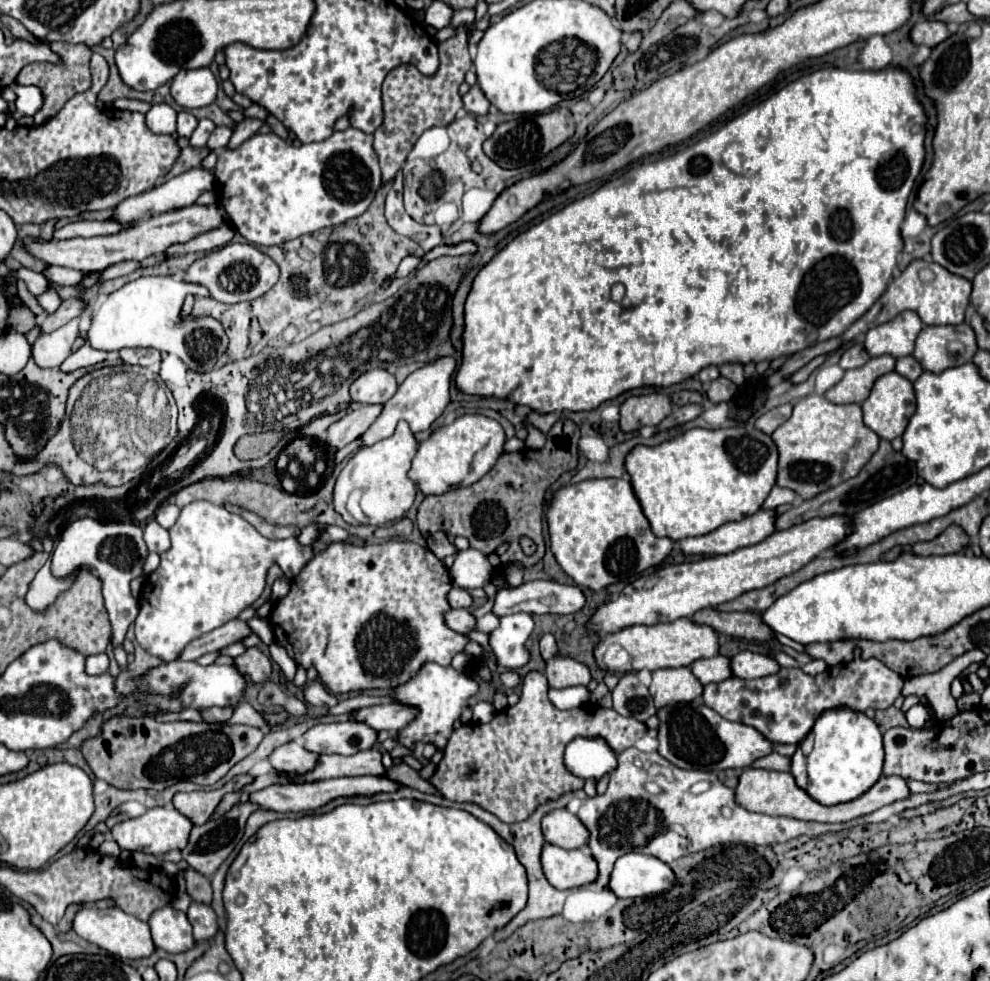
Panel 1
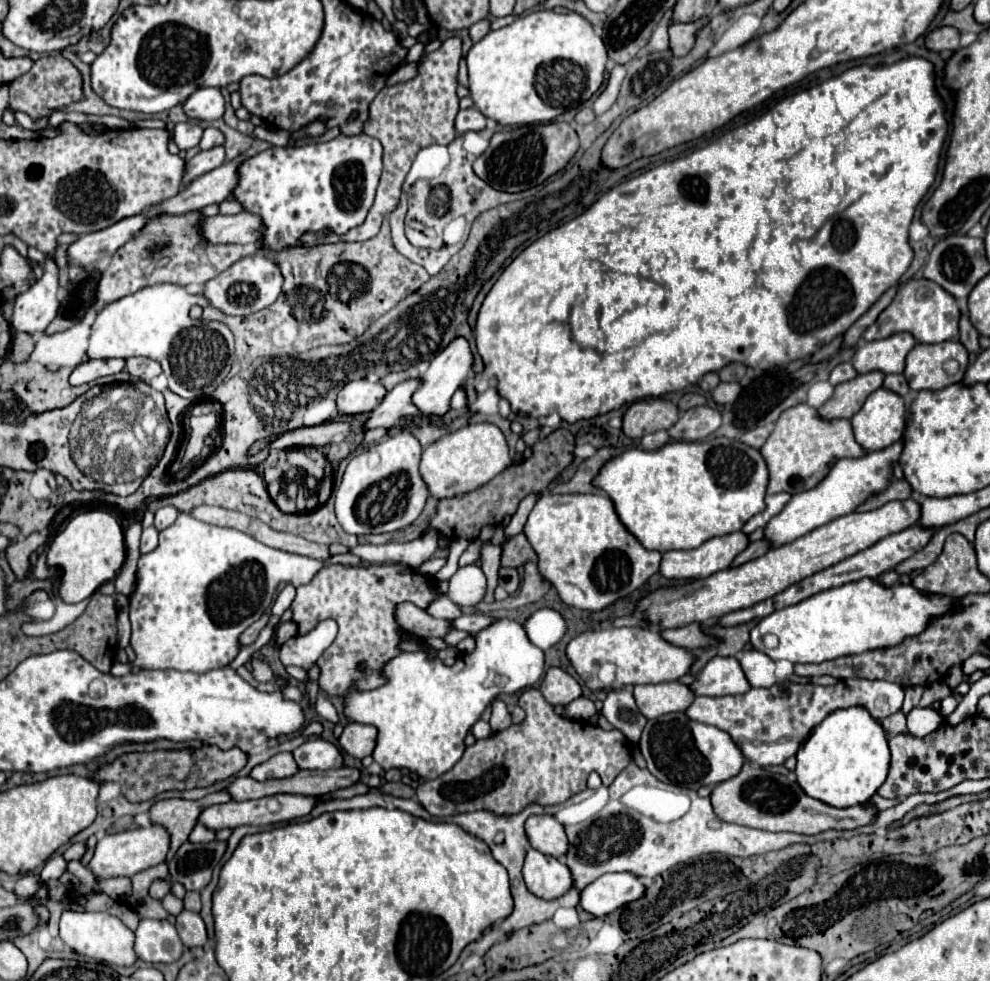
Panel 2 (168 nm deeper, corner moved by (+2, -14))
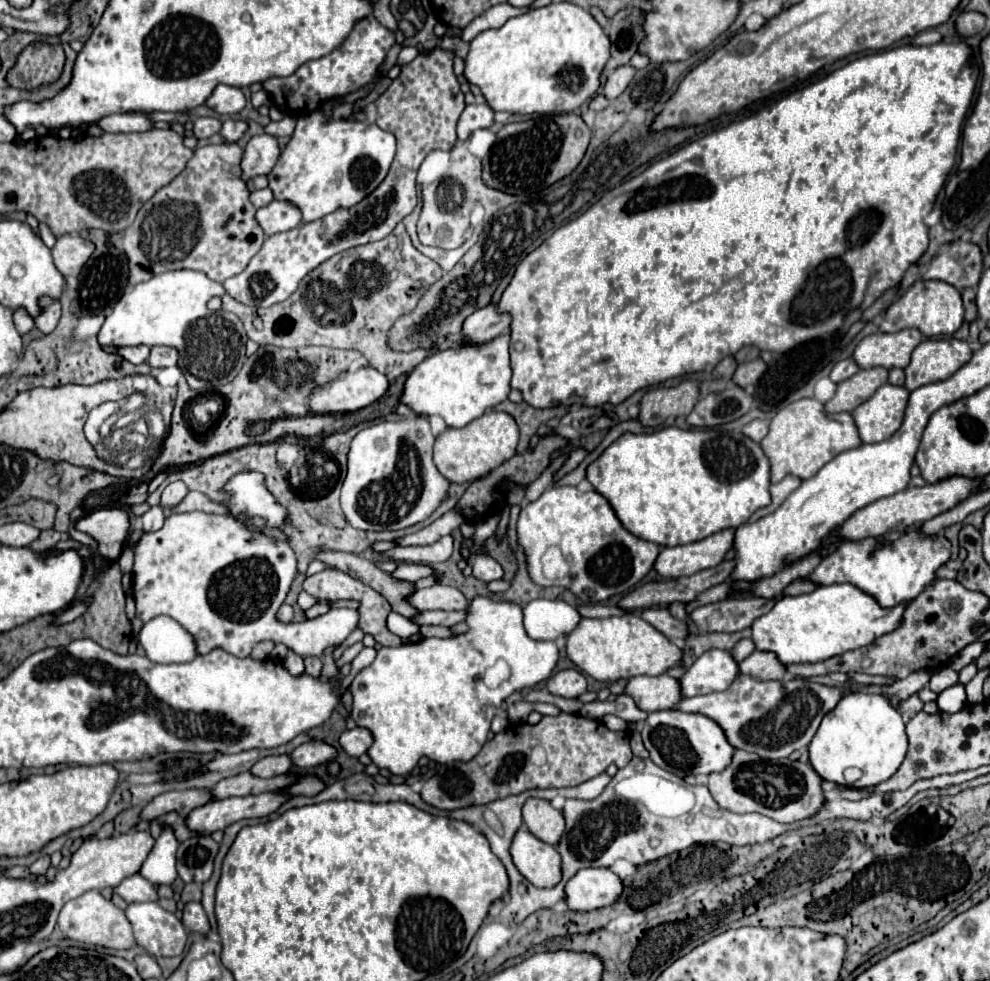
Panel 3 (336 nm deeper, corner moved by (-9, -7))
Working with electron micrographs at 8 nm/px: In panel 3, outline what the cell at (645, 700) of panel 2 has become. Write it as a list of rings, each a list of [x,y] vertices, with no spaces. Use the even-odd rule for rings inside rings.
[[[669,674],[635,676],[627,680],[625,694],[633,696],[639,708],[643,708],[645,712],[671,710],[683,700],[681,682],[677,678],[671,678]]]

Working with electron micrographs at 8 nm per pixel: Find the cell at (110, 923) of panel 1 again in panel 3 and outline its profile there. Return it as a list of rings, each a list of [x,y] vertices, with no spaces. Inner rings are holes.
[[[97,890],[85,892],[83,896],[69,900],[59,914],[59,928],[67,938],[93,944],[93,946],[103,946],[103,948],[113,948],[113,950],[127,950],[135,946],[133,928],[125,912],[119,910],[111,900],[101,898],[101,892]]]

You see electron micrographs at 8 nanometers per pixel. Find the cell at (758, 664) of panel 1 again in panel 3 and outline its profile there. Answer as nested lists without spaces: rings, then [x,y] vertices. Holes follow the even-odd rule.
[[[711,650],[705,652],[687,672],[679,678],[683,696],[723,692],[739,676],[739,664],[731,652]]]

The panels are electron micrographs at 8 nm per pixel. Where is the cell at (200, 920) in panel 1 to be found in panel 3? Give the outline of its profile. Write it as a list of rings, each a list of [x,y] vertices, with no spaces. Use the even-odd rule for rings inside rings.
[[[189,902],[183,910],[183,924],[187,930],[195,932],[195,934],[207,934],[209,932],[209,920],[207,914],[201,906],[201,902]]]

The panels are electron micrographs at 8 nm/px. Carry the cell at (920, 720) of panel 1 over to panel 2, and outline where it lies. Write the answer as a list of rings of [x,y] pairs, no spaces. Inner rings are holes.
[[[914,707],[908,713],[908,733],[914,737],[924,737],[924,735],[936,731],[936,727],[940,727],[940,723],[942,723],[942,717],[934,709]]]

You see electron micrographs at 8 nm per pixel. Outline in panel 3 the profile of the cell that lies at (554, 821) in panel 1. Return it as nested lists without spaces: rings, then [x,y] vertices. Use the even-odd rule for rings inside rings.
[[[529,798],[523,806],[523,822],[539,840],[557,846],[565,832],[565,818],[547,800]]]

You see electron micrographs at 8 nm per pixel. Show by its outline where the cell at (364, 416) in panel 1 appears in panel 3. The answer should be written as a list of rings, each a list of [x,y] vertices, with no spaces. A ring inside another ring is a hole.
[[[509,334],[495,338],[483,346],[459,344],[437,356],[425,358],[405,382],[401,404],[409,406],[419,416],[441,416],[447,426],[461,428],[483,416],[487,410],[507,400],[511,382],[509,364]]]

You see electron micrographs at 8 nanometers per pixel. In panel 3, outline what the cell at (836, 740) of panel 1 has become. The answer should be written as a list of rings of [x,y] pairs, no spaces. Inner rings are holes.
[[[849,692],[839,704],[823,718],[817,734],[809,744],[809,762],[815,772],[829,782],[845,786],[843,772],[847,768],[859,768],[863,774],[853,786],[871,788],[889,780],[901,766],[907,752],[905,724],[897,708],[881,694]]]

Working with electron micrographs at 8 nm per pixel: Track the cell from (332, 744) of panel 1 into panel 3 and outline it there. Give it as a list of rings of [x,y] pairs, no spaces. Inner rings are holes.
[[[323,740],[305,742],[291,752],[291,760],[299,770],[307,770],[307,768],[313,768],[319,764],[327,764],[327,762],[335,760],[335,756],[337,756],[335,746],[331,746]]]

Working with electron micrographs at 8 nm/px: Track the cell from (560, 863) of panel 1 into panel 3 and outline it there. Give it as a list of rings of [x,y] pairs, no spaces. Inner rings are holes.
[[[525,826],[511,844],[511,856],[519,872],[537,888],[553,888],[561,882],[561,854],[555,846],[535,838]]]

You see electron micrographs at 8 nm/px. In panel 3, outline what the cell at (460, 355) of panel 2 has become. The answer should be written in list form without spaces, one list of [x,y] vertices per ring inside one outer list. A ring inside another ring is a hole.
[[[493,304],[487,308],[481,308],[479,312],[473,312],[465,322],[461,330],[461,344],[487,344],[495,340],[497,336],[509,332],[511,318],[507,314],[499,314]]]

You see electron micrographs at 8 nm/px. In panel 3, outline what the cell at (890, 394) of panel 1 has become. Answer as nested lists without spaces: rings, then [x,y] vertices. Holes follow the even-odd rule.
[[[883,384],[867,402],[853,410],[853,418],[863,442],[883,442],[903,424],[909,390]]]

